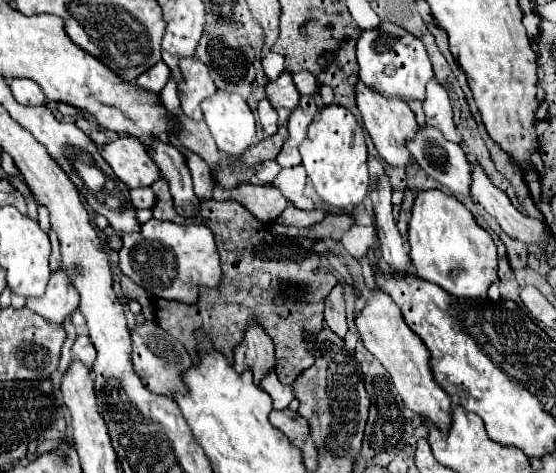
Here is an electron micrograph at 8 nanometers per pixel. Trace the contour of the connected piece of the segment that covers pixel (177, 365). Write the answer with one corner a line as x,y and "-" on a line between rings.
155,321
137,323
135,329
131,329
131,359
139,379
153,393
159,395
171,395
173,391
185,393
185,385
181,383
181,371
191,365
191,357
187,349
167,331
161,331
161,327
157,327

